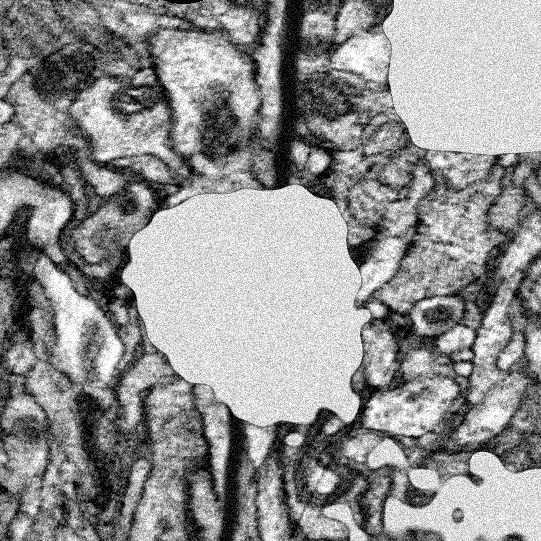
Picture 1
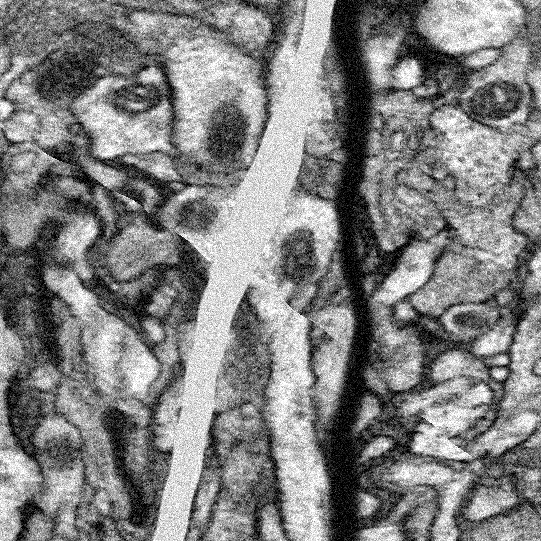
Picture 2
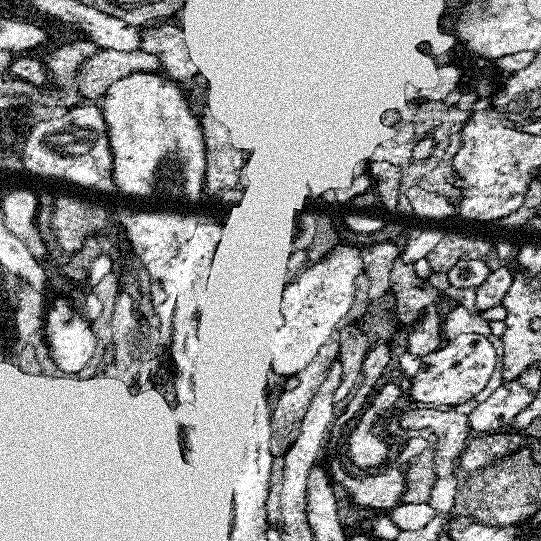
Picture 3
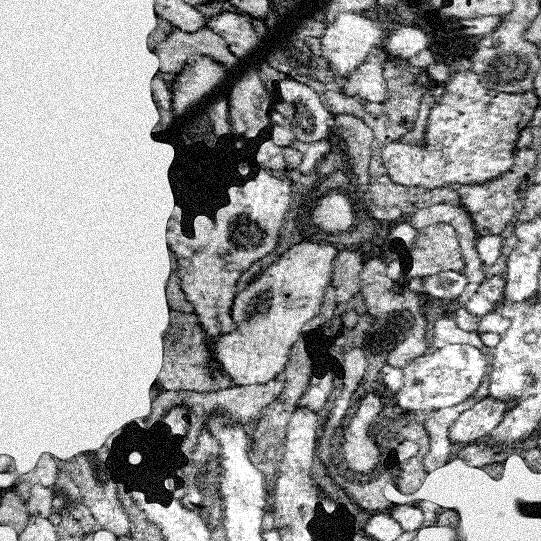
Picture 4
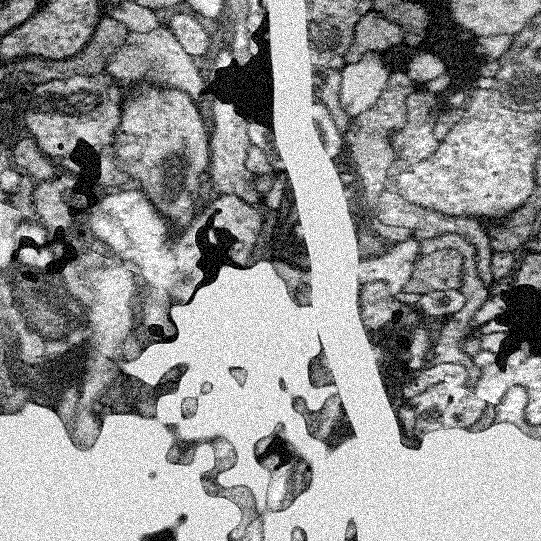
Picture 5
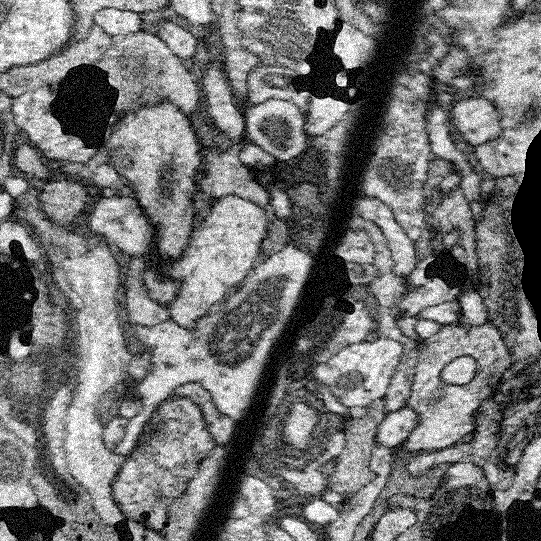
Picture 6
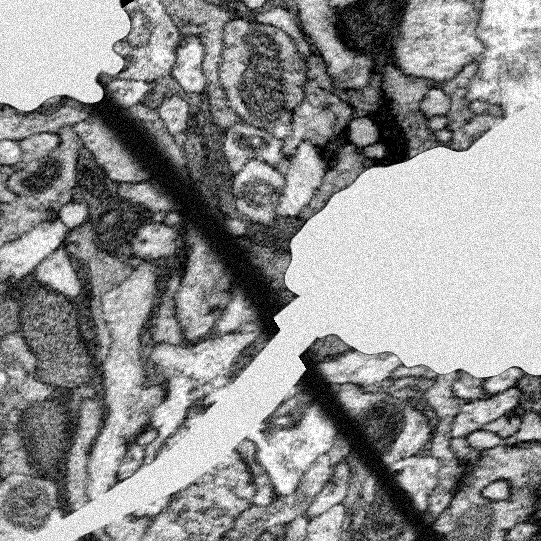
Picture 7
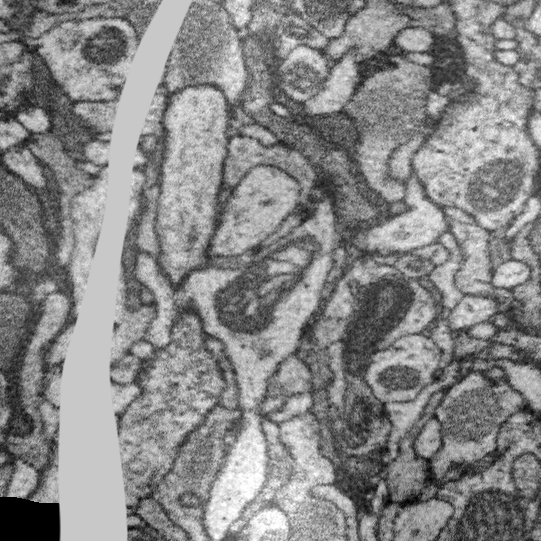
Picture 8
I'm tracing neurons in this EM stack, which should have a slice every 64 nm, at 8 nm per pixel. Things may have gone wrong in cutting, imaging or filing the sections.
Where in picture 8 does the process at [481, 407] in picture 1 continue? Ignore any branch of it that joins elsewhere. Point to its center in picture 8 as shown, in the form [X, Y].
[430, 441]

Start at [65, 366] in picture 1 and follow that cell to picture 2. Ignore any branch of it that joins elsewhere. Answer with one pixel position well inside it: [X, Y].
[120, 365]

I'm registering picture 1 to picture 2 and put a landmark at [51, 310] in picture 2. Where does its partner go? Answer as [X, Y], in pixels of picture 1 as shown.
[27, 294]

